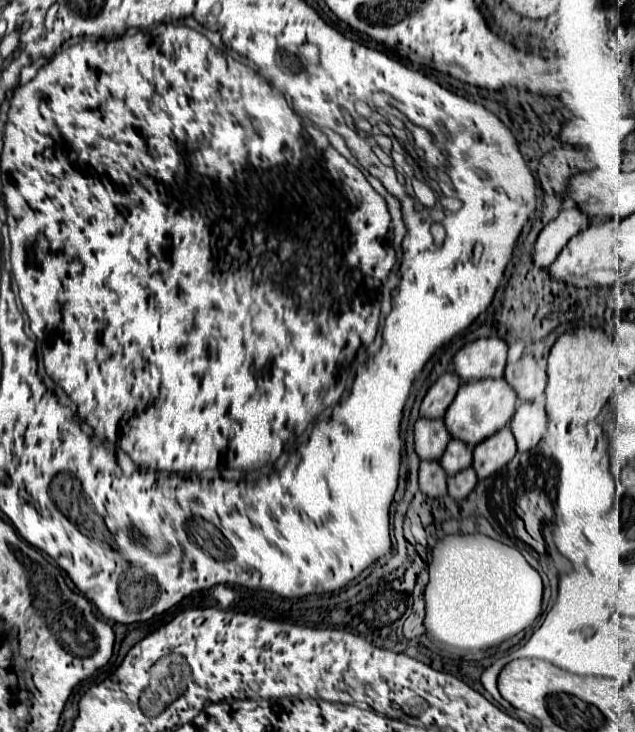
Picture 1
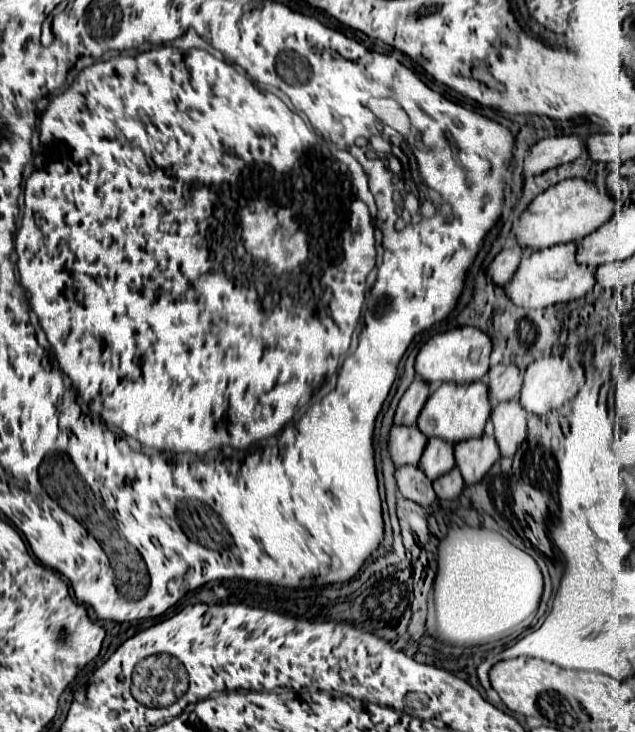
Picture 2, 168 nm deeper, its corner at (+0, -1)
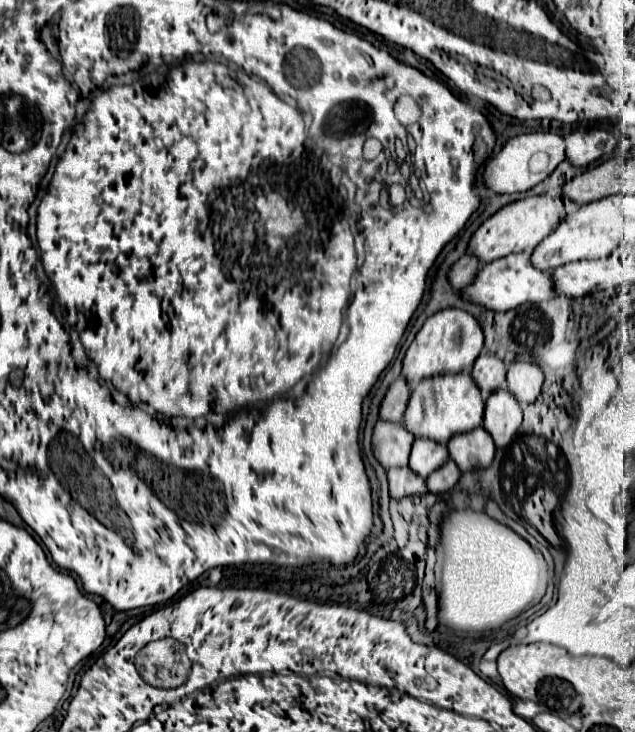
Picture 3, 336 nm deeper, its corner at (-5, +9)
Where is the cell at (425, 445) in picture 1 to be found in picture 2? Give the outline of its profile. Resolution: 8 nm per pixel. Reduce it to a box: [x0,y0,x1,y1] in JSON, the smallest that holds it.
[390,426,428,468]

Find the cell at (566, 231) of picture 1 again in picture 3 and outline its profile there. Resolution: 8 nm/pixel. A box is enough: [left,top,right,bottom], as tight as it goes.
[447,256,479,290]

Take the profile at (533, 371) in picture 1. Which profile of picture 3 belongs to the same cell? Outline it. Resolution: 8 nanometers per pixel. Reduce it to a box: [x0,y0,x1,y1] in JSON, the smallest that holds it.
[471,356,507,400]

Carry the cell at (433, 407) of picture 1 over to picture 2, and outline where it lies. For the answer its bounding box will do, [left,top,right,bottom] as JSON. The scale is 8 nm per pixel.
[394,378,430,426]

